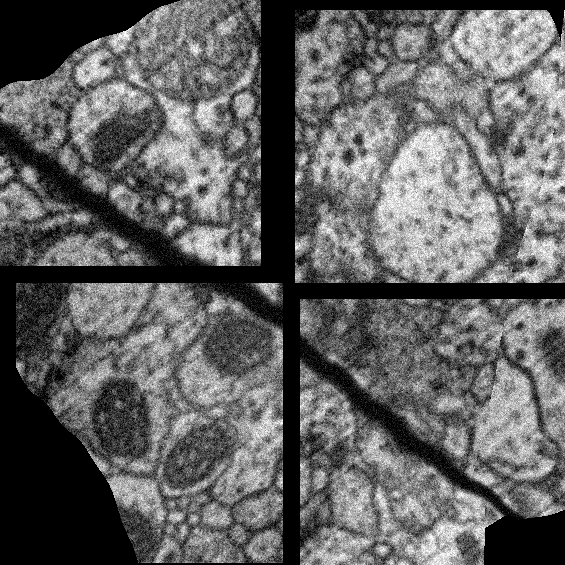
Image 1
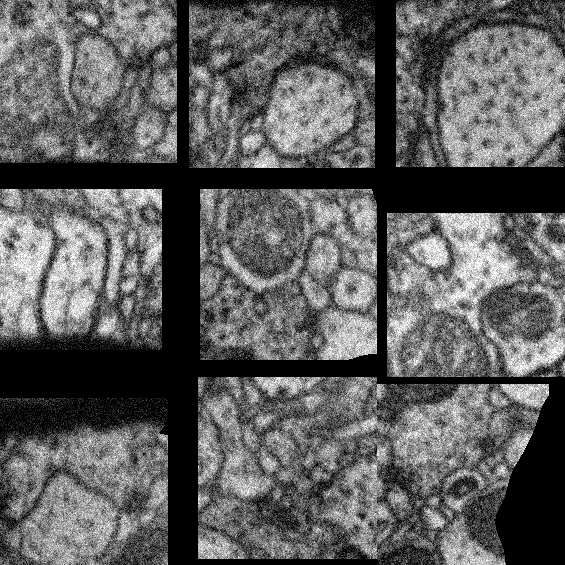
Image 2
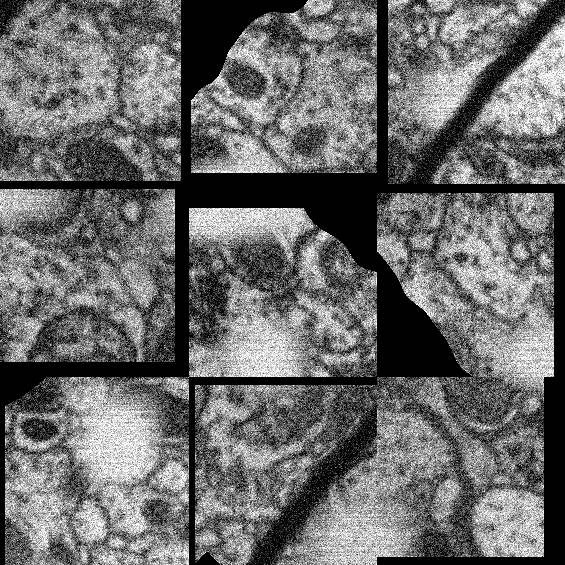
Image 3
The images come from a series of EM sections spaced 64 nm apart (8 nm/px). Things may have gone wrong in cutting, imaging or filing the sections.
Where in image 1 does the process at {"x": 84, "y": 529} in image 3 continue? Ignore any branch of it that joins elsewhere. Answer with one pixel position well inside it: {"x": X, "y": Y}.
{"x": 262, "y": 546}

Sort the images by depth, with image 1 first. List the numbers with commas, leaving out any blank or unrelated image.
1, 2, 3

